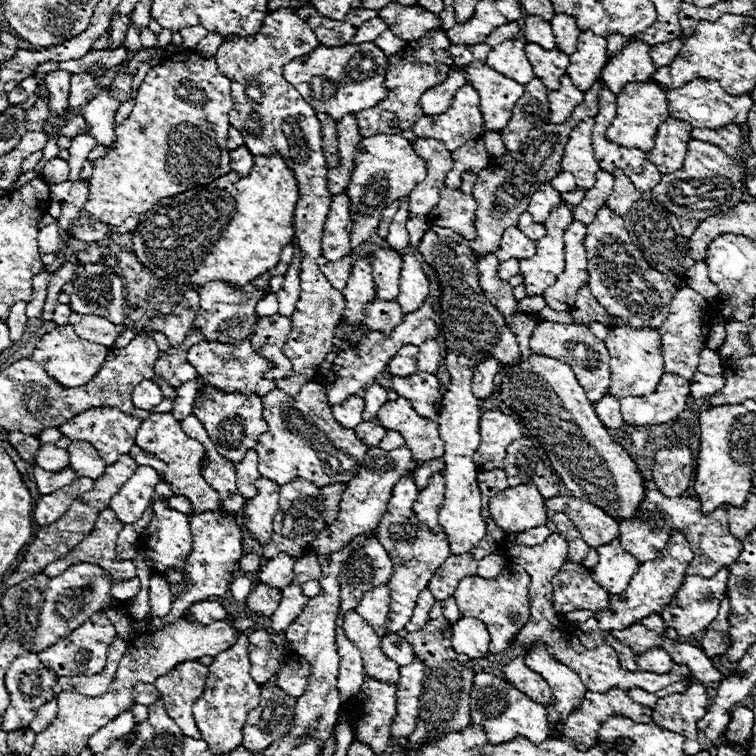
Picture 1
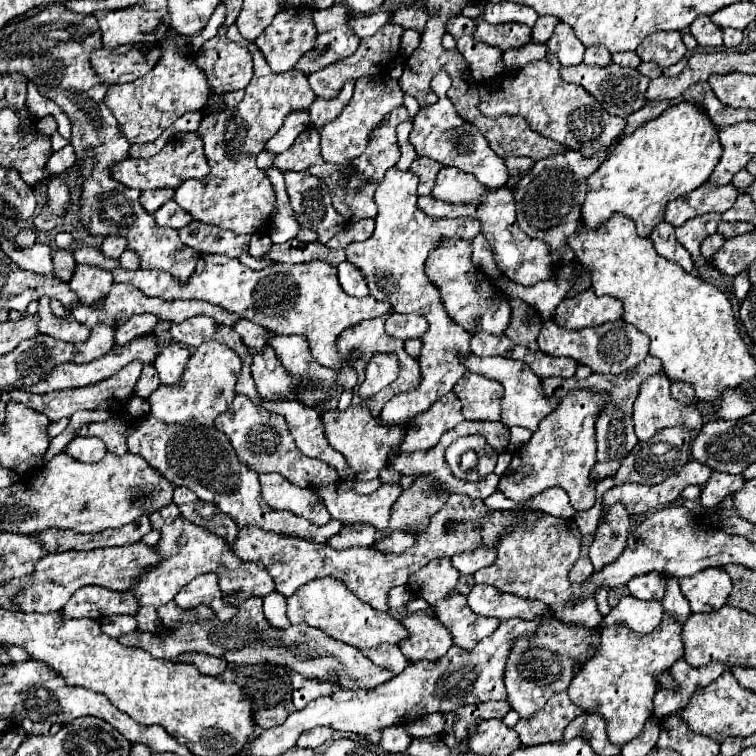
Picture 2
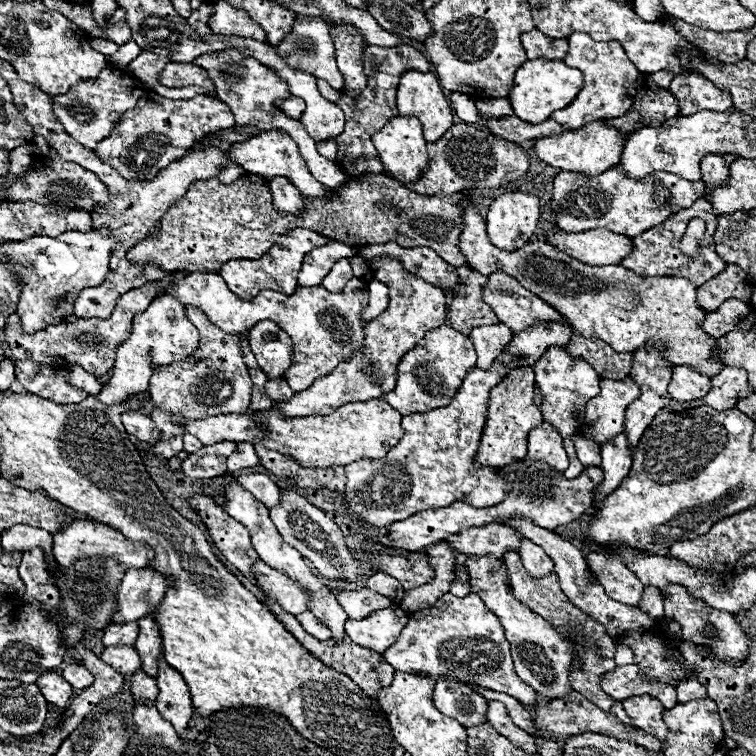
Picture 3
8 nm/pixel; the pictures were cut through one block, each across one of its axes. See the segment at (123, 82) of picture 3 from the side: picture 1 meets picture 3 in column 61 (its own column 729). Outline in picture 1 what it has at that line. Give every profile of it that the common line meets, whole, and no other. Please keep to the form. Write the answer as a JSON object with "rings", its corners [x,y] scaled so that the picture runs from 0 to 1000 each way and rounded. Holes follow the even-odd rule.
{"rings":[[[921,103],[915,111],[905,111],[899,116],[881,116],[870,111],[884,130],[884,143],[886,153],[894,159],[905,159],[913,167],[926,167],[926,169],[952,169],[966,161],[984,164],[989,156],[989,148],[995,143],[995,130],[992,127],[966,127],[958,122],[958,116],[950,111],[950,106],[929,106]]]}

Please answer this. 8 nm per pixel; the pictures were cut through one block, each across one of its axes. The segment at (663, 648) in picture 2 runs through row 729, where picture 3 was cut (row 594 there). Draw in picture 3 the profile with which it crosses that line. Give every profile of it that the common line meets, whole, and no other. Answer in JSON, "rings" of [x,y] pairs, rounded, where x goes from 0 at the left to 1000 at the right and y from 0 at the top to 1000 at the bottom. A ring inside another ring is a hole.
{"rings":[[[778,730],[775,743],[807,791],[831,802],[844,802],[852,772],[839,762],[839,757],[833,757],[823,743],[791,730]]]}

